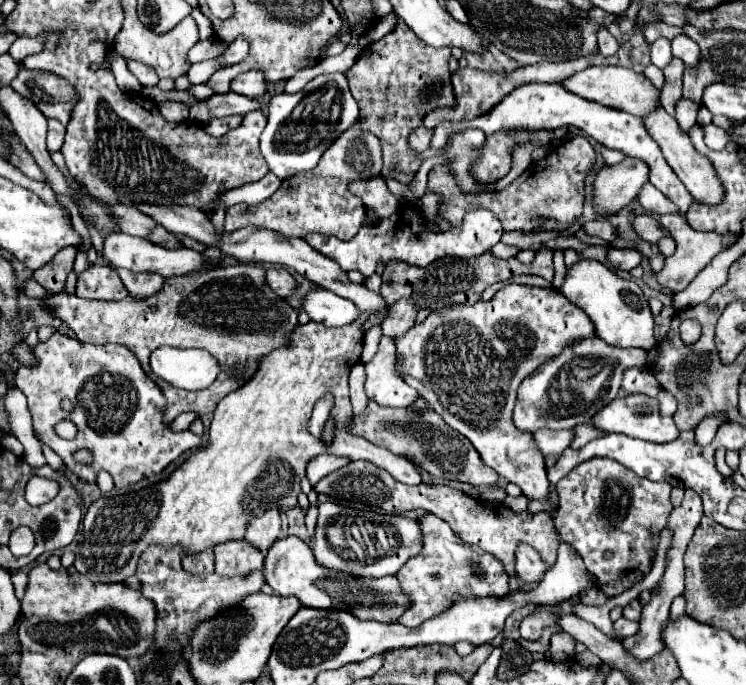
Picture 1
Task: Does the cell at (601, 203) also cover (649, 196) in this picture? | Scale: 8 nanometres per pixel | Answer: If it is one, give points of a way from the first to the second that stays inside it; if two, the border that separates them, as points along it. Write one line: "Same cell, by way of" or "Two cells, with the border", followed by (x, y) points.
Two cells, with the border (636, 198), (638, 192), (640, 191), (640, 188), (646, 182), (649, 181)

